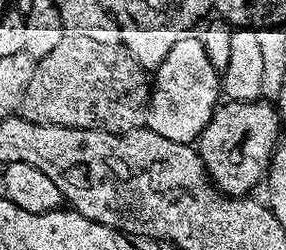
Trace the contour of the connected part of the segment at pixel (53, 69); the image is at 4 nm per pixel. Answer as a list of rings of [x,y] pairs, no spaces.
[[[71,31],[59,41],[57,48],[37,60],[19,113],[33,124],[121,134],[145,127],[150,90],[146,68],[135,61],[124,44],[98,41],[86,32]]]

